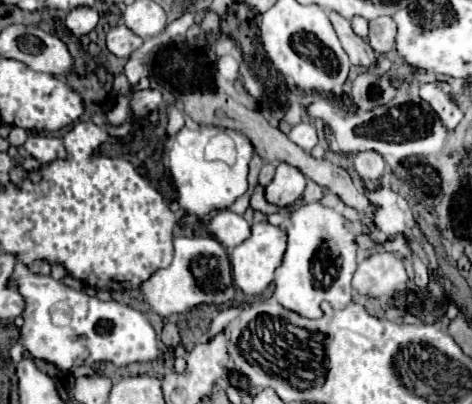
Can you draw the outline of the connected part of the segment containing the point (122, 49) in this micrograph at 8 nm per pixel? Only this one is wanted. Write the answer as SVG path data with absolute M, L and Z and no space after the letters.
M118 23L114 27L110 27L110 31L106 33L106 43L108 49L116 55L116 57L128 57L132 55L138 47L142 47L142 39L134 33L130 33L130 29L126 29L126 25Z

